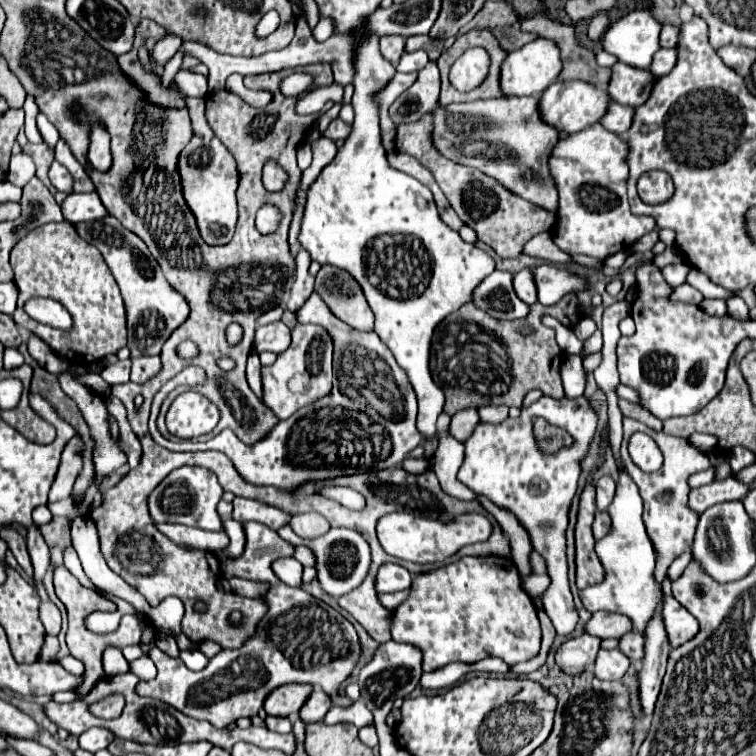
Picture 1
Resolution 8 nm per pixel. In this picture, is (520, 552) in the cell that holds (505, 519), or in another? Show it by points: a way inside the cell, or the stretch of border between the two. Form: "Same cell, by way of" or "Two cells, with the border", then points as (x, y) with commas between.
Same cell, by way of (517, 536)

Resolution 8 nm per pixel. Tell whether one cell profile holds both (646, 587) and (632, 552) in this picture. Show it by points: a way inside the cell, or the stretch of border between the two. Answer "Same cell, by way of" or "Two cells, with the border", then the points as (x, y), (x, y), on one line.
Same cell, by way of (640, 572)

